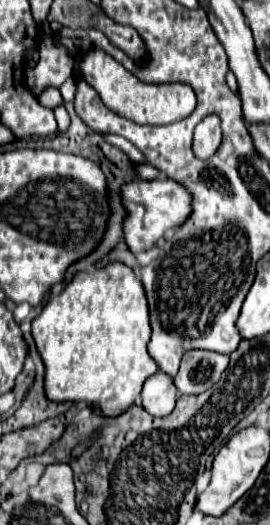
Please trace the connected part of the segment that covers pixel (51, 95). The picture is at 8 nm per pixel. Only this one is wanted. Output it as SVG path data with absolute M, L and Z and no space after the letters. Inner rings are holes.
M52 87L44 90L44 92L38 97L38 100L40 104L50 109L54 109L64 103L59 89Z

